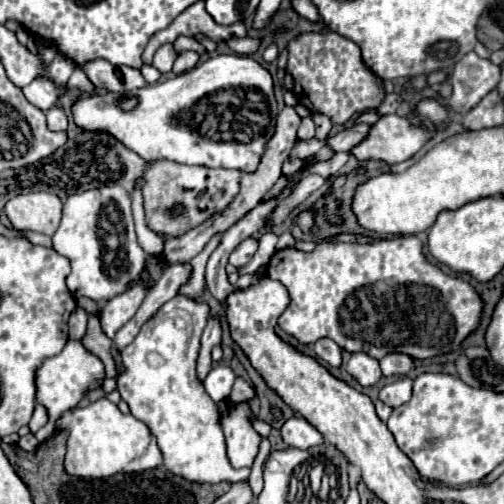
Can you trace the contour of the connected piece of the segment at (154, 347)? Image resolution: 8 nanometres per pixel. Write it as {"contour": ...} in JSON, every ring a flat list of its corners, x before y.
{"contour":[[177,294,169,302,165,302,155,316,151,316,139,330,137,338,121,352,125,372,117,378,117,388,121,398,129,404,131,414,145,422,153,436,157,438,157,446,163,454,163,466,189,482,199,484,219,484,219,482,239,482,249,478,249,468,233,468,225,454,225,436,219,424,219,408,207,396,203,382,197,378,195,364,199,356,199,338,209,320,209,304,203,300,193,300,189,296]]}

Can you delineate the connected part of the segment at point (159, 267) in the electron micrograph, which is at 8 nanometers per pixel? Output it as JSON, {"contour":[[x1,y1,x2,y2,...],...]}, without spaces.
{"contour":[[135,190,133,192,133,216,135,216,135,230,137,230,137,240,139,240,139,246,145,250,147,256,153,256,157,258,153,270,157,274,161,274,165,268,167,268,167,258,163,254,163,244,165,240,157,234,153,234,147,226,145,226,145,220,143,220,143,210,141,210,141,192]]}

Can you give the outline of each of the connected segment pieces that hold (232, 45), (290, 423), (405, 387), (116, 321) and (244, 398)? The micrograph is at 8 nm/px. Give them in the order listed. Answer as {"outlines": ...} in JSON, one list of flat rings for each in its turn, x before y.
{"outlines":[[[232,38,231,40,227,41,227,45,232,51,248,56,255,53,259,49,260,44,261,38]],[[301,416,287,420,281,428,281,436,287,446,301,448,301,450,307,450,307,448,313,448,313,446,319,446,325,442,325,438,319,434,319,430,313,428,309,422,305,422,305,418,301,418]],[[401,376,395,382,389,382,387,386,383,386,383,390,379,392,379,400,383,400,391,408,397,408,397,406,409,402,411,384,413,384,413,380,409,376]],[[131,286,125,294,119,294,117,298,101,304,99,320,101,320,103,332,109,338,113,338,115,332,129,322,129,318,133,318,133,314,137,312,137,306,141,306,145,294,147,294,145,286]],[[237,378,231,390,231,402,233,404,241,404,241,402,249,402,255,396,255,388,251,384,247,384,247,380]]]}

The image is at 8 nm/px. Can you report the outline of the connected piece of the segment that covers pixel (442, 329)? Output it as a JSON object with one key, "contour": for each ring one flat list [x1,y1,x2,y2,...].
{"contour":[[417,236,387,238,373,244,319,244,313,252,295,248,279,250,267,266,267,276,287,286,291,304,279,316,279,326,301,344,313,344,319,338,333,338,347,352,367,352,381,360,389,352,403,352,411,358,431,358,453,352,461,340,471,334,481,318,483,302,469,282,459,276,449,276,429,264]]}

